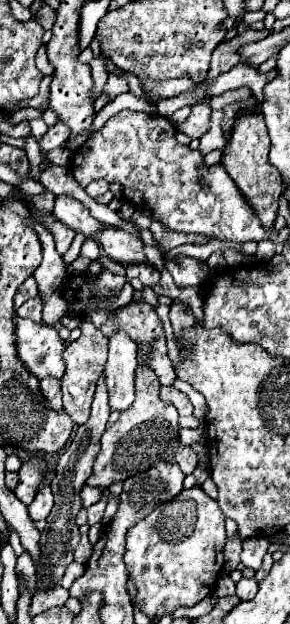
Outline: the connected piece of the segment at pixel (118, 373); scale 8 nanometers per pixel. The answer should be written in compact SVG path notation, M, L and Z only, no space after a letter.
M116 332L110 336L104 378L112 411L124 412L134 402L136 350L136 342L124 332Z

